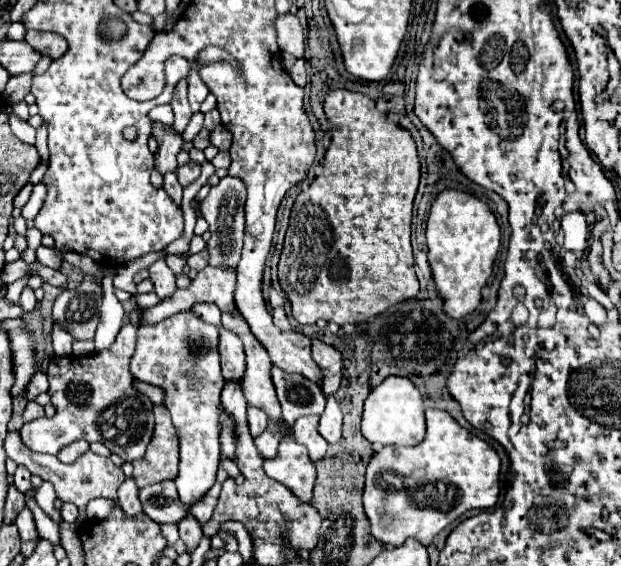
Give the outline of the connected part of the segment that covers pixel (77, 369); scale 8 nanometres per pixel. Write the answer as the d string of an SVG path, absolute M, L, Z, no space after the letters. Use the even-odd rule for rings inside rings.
M128 322L120 328L112 346L102 352L94 352L90 356L50 356L46 376L50 382L48 394L56 408L56 416L38 418L38 420L32 420L22 426L22 430L20 430L22 440L32 452L56 456L70 442L84 438L88 442L104 444L112 454L118 454L124 462L134 462L144 456L146 446L150 444L152 434L154 434L154 414L152 414L152 402L148 402L148 398L132 386L134 378L128 370L130 358L134 354L134 346L136 346L136 332L138 332L138 326Z

